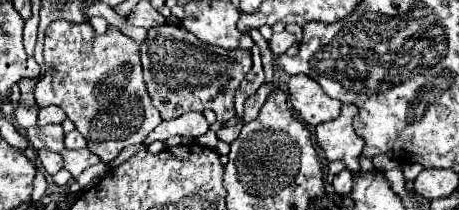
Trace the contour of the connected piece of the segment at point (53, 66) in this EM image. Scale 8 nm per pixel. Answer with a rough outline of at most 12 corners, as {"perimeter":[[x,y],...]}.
{"perimeter":[[46,28],[42,108],[104,164],[162,122],[140,46],[116,28]]}

